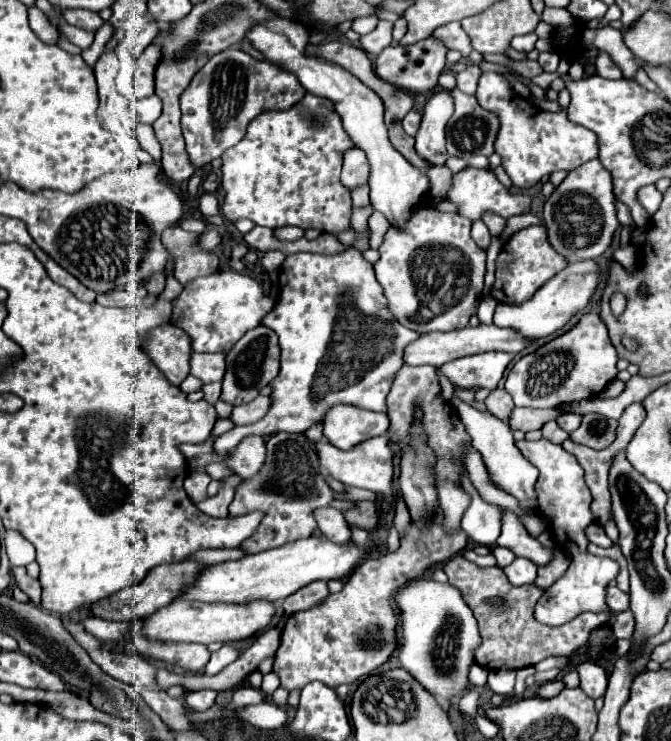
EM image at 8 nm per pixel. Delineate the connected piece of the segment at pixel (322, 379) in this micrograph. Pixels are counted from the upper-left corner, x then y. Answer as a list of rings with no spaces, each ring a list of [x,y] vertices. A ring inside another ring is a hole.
[[[347,248],[343,254],[335,254],[335,256],[323,256],[323,254],[307,254],[307,252],[297,252],[297,254],[291,254],[285,258],[285,262],[281,264],[279,268],[279,300],[275,304],[275,308],[271,312],[267,312],[261,320],[263,326],[271,328],[277,336],[279,336],[279,346],[281,346],[281,370],[279,370],[279,376],[269,384],[273,388],[271,392],[271,408],[269,412],[263,416],[263,420],[251,424],[251,426],[235,426],[233,430],[221,434],[213,448],[217,454],[221,454],[223,458],[233,452],[235,444],[239,444],[239,440],[243,440],[243,436],[247,434],[261,434],[261,436],[271,436],[271,434],[277,434],[277,432],[305,432],[311,424],[315,424],[315,420],[323,420],[323,414],[327,408],[335,406],[335,404],[353,404],[353,406],[359,406],[359,408],[367,408],[367,410],[375,410],[375,412],[385,412],[385,396],[391,388],[391,380],[395,376],[395,372],[403,366],[403,348],[415,340],[419,334],[417,332],[411,332],[409,328],[403,328],[397,320],[393,320],[393,316],[389,314],[387,310],[387,300],[383,296],[383,288],[379,286],[379,282],[375,282],[375,272],[373,272],[373,266],[361,256],[361,252],[357,248]]]

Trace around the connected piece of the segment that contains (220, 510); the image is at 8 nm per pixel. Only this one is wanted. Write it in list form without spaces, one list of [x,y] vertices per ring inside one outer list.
[[[235,474],[223,478],[219,492],[217,492],[215,496],[207,498],[207,500],[201,500],[201,502],[197,504],[197,508],[199,508],[201,512],[205,512],[207,516],[213,516],[213,518],[227,518],[227,506],[231,504],[233,494],[235,494],[235,488],[237,488],[239,482],[241,482],[241,478],[235,476]]]

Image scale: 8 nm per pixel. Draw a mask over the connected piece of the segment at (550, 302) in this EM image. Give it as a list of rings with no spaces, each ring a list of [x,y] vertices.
[[[583,260],[583,262],[569,264],[557,276],[553,276],[547,284],[543,284],[543,288],[539,288],[523,304],[497,304],[493,322],[499,328],[517,330],[527,340],[549,336],[555,330],[563,328],[575,312],[579,312],[579,310],[583,310],[587,306],[587,302],[593,296],[595,286],[597,286],[597,280],[599,280],[599,270],[597,270],[597,264],[593,260]]]

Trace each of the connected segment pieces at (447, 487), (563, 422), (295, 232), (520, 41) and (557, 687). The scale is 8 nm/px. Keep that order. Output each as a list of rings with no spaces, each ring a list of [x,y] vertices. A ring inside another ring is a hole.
[[[451,482],[439,484],[437,492],[439,492],[439,504],[445,510],[445,526],[447,526],[447,530],[459,528],[461,516],[463,516],[465,508],[469,506],[471,498]]]
[[[567,412],[567,414],[563,414],[563,416],[559,416],[559,420],[557,420],[557,424],[565,430],[565,432],[573,432],[573,430],[577,430],[579,428],[579,424],[581,424],[581,418],[583,416],[579,416],[579,414],[575,414],[575,412]]]
[[[277,228],[275,230],[275,238],[277,240],[299,240],[303,236],[303,228]]]
[[[533,32],[523,34],[523,36],[515,36],[515,40],[511,40],[511,46],[515,46],[515,50],[519,52],[531,52],[535,48],[537,36]]]
[[[551,680],[551,682],[541,684],[541,686],[537,688],[537,694],[539,694],[541,698],[551,698],[551,696],[557,696],[563,688],[565,688],[563,680]]]

